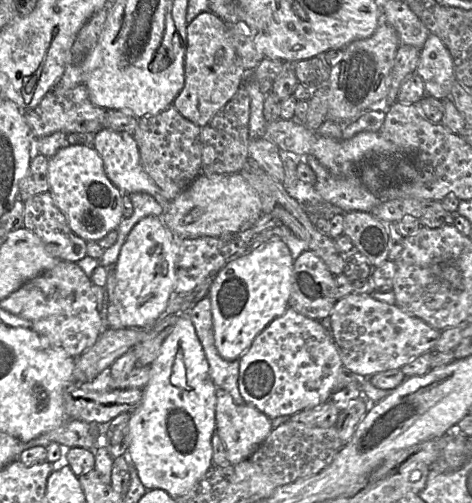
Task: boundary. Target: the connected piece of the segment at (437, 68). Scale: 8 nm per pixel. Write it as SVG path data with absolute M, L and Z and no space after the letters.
M430 33L420 50L415 73L423 80L426 95L440 100L449 98L456 80L453 59L436 35Z

